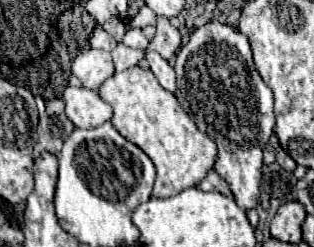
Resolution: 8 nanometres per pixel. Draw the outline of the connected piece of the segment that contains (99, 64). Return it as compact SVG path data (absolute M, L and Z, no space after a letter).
M82 49L72 61L72 73L82 81L86 89L100 89L100 85L114 75L114 63L110 51Z

